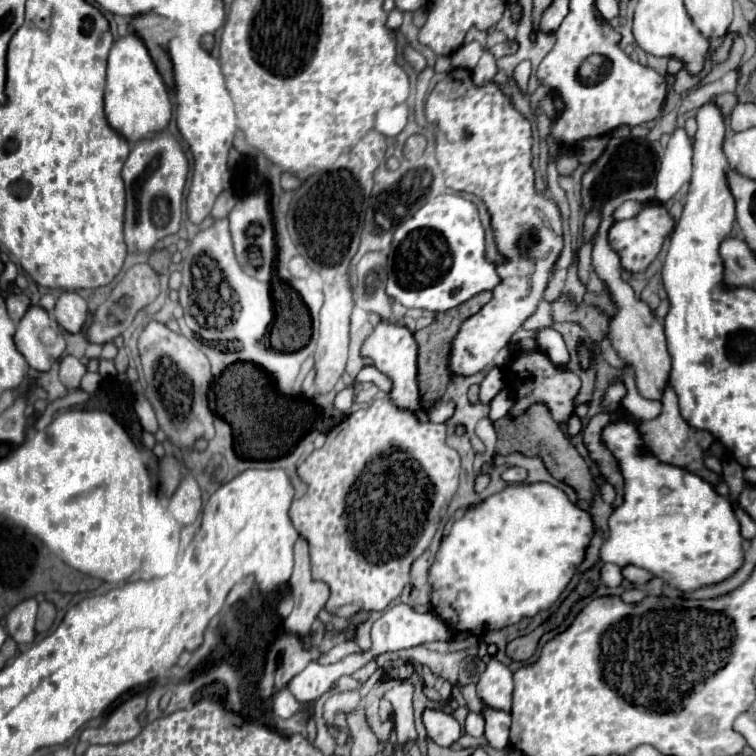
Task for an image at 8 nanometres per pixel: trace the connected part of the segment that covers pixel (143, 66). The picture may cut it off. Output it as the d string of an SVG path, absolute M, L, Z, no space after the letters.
M128 32L118 38L108 54L108 74L104 92L104 112L110 126L116 128L128 142L150 138L168 126L172 116L172 104L166 84L152 62L152 56L144 40L136 32Z

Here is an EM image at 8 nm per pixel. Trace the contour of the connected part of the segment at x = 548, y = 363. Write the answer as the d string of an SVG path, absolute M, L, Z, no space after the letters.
M530 350L518 358L510 358L510 364L504 368L504 372L506 372L506 378L510 380L508 386L514 394L514 404L508 412L508 416L516 418L516 416L524 414L524 410L528 410L532 404L544 404L558 424L568 422L570 416L574 414L574 408L576 408L574 400L578 396L582 382L566 366L556 366L544 352Z

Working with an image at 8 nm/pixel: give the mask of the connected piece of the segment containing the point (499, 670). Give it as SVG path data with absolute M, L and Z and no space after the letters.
M492 658L488 662L484 674L480 676L478 698L494 710L510 712L510 708L512 708L512 690L514 690L512 672L508 670L508 666L504 666L496 658Z

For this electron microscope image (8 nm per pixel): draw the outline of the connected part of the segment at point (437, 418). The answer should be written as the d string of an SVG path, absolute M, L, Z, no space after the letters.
M446 402L446 404L436 404L432 406L430 410L426 410L426 416L430 422L448 422L448 418L454 414L454 404L452 402Z

